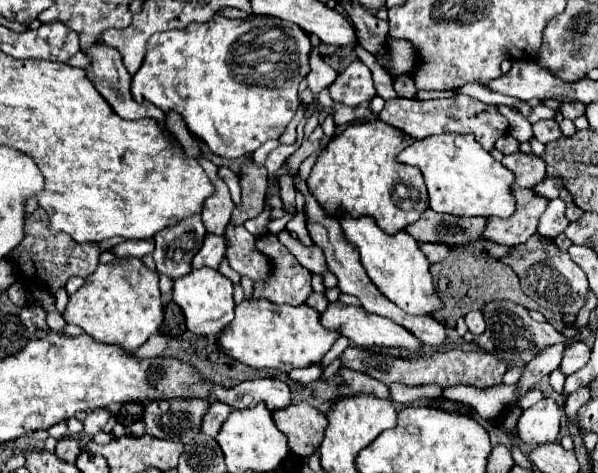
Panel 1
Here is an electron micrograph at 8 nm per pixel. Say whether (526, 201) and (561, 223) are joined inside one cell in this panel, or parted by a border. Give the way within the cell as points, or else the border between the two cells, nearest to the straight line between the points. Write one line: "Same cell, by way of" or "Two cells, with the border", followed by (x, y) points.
Two cells, with the border (537, 232), (539, 217), (541, 217), (541, 215), (545, 212), (545, 209), (548, 205), (548, 201)

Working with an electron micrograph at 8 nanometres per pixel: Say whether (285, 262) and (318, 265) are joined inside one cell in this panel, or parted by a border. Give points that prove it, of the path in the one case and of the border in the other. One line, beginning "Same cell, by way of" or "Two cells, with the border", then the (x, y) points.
Two cells, with the border (277, 236), (277, 239), (287, 248), (287, 251), (294, 255), (305, 269), (312, 273)

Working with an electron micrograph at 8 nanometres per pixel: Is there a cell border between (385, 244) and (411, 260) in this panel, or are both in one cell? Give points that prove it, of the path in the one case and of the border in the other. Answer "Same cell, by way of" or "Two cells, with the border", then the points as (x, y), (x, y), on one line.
Same cell, by way of (400, 256)

